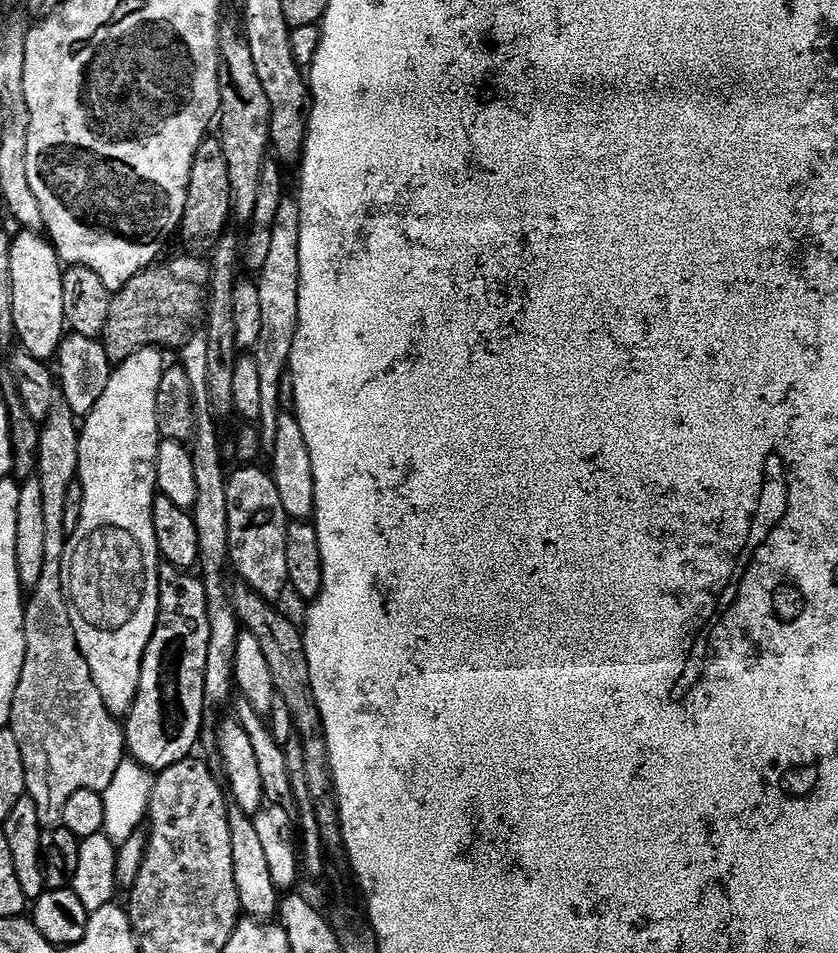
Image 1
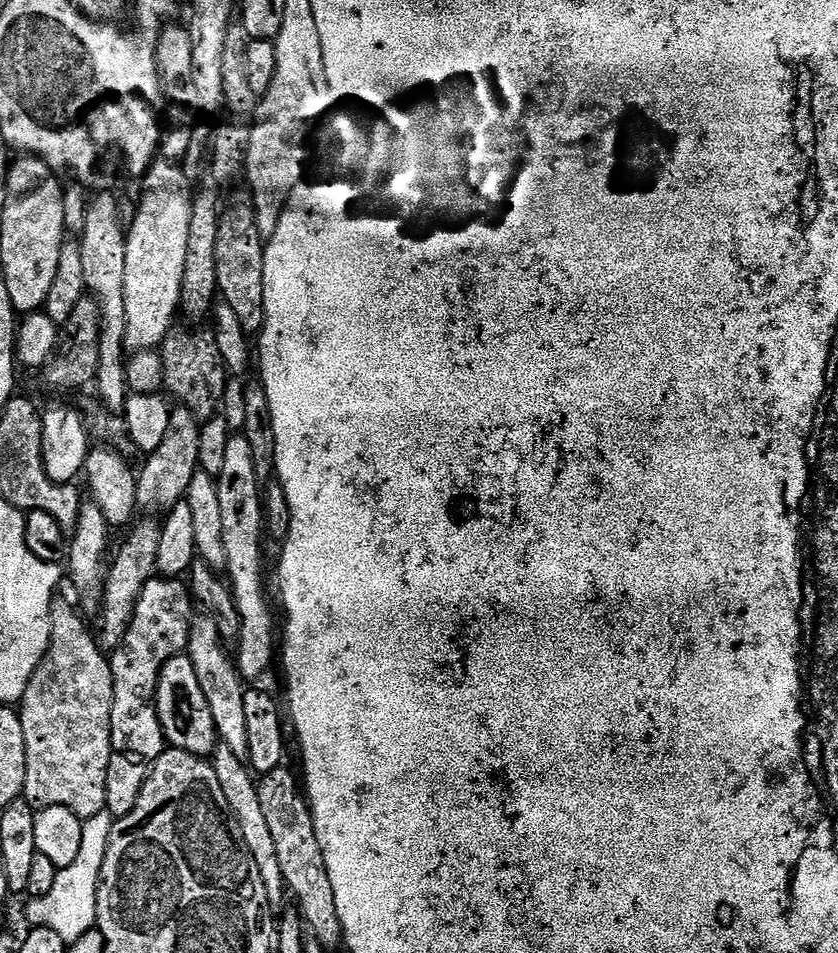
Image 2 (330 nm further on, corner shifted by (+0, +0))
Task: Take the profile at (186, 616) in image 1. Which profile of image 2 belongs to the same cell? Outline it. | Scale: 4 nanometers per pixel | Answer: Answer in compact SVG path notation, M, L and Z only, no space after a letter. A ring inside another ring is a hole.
M183 579L149 580L138 598L124 641L111 653L114 710L112 757L106 778L106 811L113 818L125 816L134 810L152 763L166 751L164 731L156 709L156 691L162 666L187 649L194 619L192 606L194 610L194 599L189 585Z

